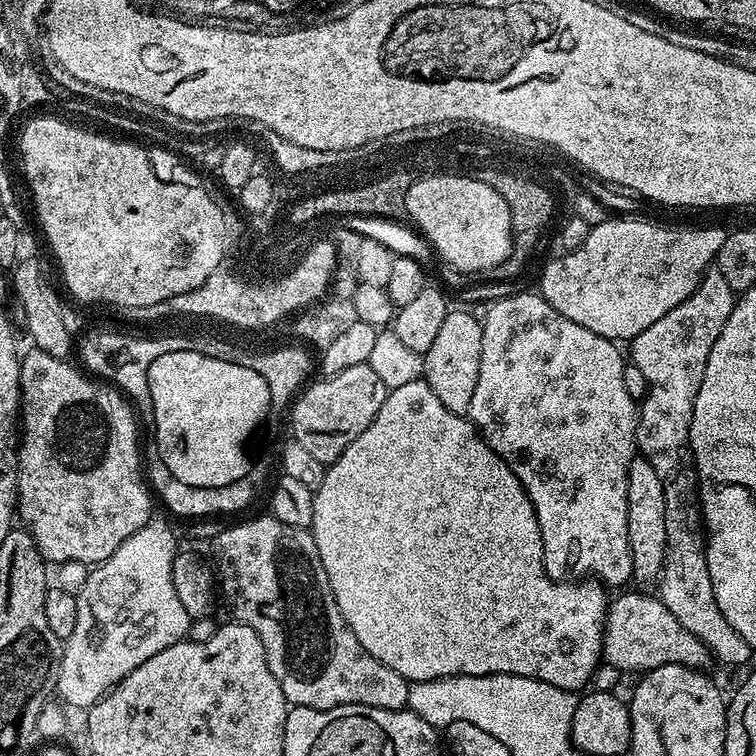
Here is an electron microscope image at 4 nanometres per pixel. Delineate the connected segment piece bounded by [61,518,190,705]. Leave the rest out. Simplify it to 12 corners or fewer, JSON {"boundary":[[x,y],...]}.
{"boundary":[[153,518],[75,593],[61,688],[95,704],[187,637]]}

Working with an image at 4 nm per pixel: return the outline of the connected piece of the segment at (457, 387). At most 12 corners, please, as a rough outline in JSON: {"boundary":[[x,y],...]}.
{"boundary":[[449,310],[424,357],[438,402],[467,417],[482,362],[479,315]]}

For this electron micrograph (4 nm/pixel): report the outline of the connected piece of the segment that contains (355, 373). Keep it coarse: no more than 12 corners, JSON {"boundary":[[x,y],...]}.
{"boundary":[[370,365],[309,383],[291,435],[330,465],[390,389]]}

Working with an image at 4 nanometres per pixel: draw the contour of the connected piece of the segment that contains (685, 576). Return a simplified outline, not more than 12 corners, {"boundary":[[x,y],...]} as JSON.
{"boundary":[[715,266],[630,341],[648,393],[636,447],[666,497],[658,598],[717,661],[722,618],[690,422],[738,296]]}

